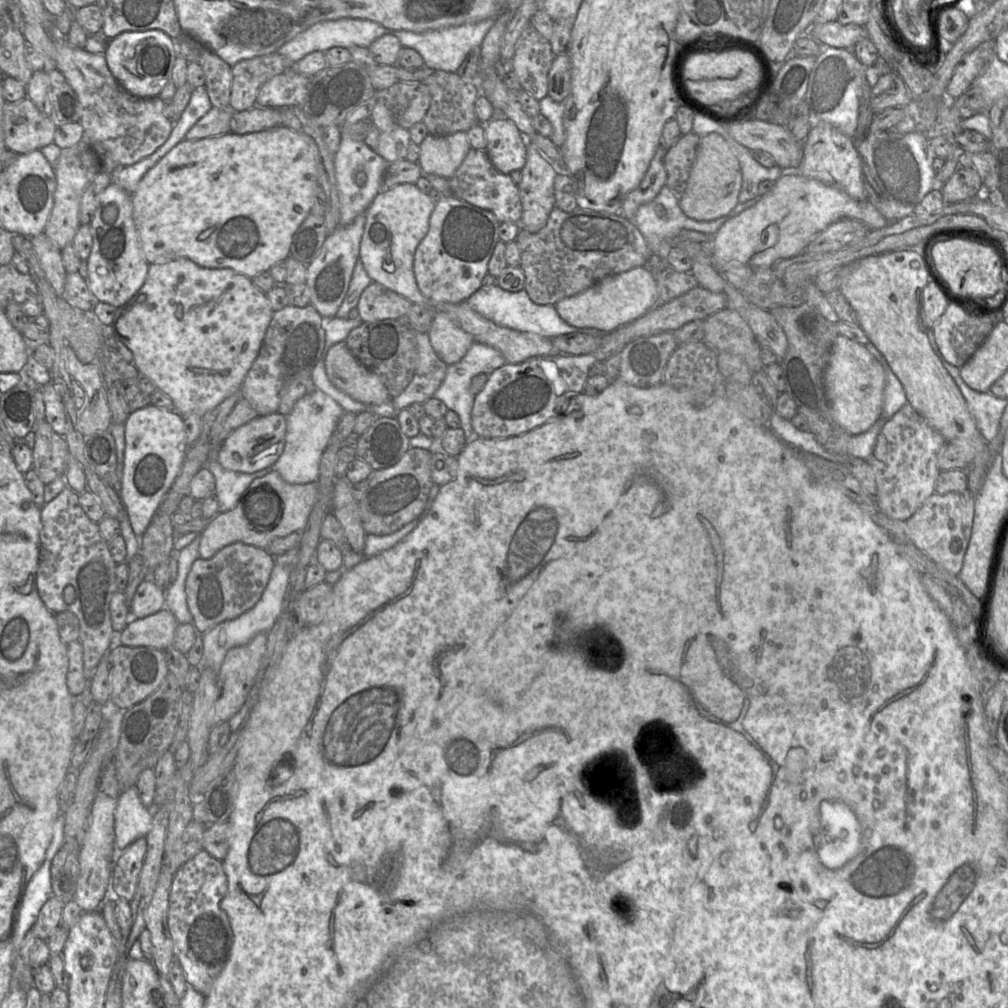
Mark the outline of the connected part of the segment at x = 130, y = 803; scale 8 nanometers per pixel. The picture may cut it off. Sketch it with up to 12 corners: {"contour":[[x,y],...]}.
{"contour":[[136,787],[115,810],[115,847],[122,852],[152,829],[153,811]]}

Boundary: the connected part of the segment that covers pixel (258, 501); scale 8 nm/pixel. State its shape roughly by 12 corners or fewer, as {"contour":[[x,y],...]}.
{"contour":[[274,469],[201,532],[200,558],[302,532],[318,481]]}

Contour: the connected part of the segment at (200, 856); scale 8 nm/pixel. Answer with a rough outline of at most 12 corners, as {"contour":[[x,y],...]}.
{"contour":[[203,849],[177,871],[168,926],[205,997],[227,964],[223,862]]}

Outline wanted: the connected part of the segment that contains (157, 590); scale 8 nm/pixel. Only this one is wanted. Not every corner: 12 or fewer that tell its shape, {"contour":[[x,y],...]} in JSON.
{"contour":[[144,579],[131,601],[132,618],[164,608],[166,591]]}

